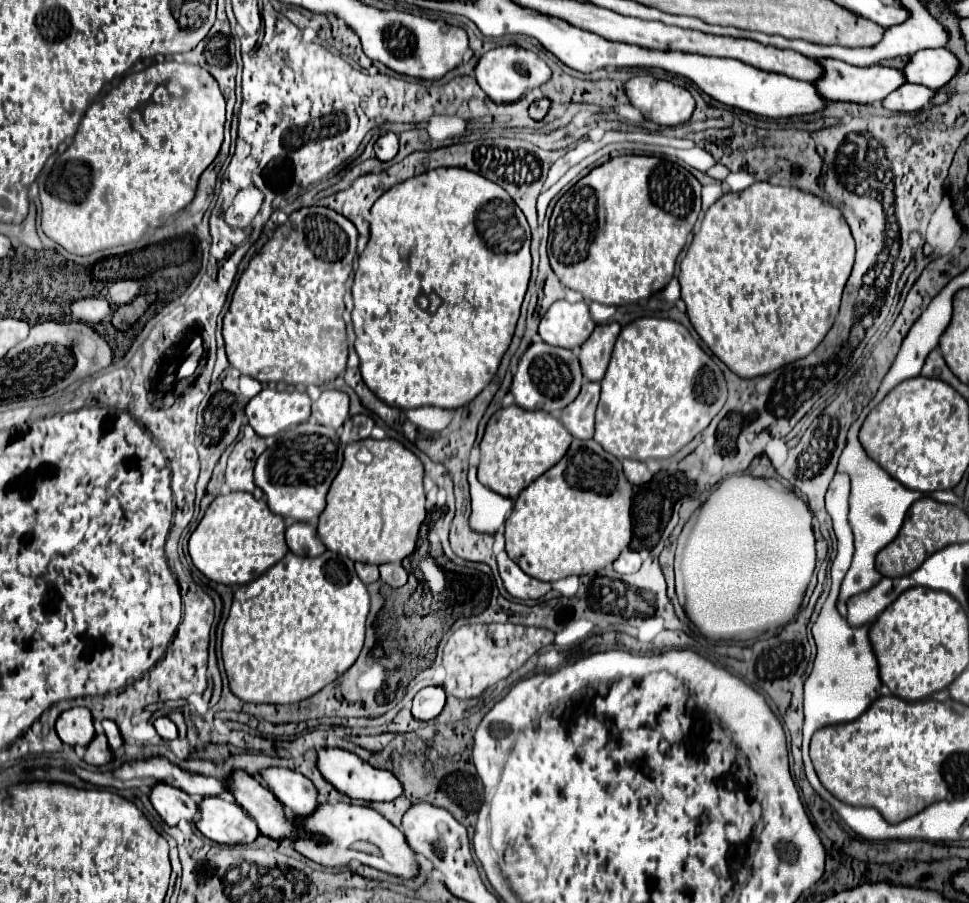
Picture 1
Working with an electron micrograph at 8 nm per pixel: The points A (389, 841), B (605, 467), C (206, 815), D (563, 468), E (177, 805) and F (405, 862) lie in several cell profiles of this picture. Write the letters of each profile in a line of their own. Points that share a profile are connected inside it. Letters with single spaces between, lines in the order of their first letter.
A F
B D
C
E

